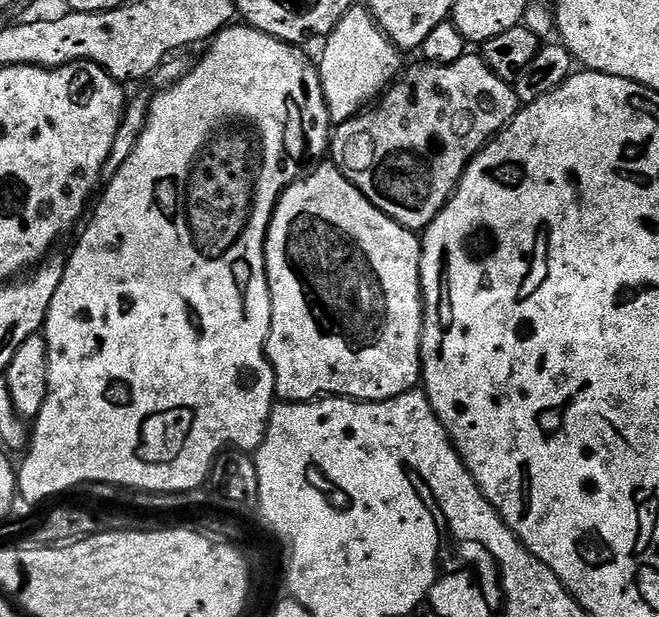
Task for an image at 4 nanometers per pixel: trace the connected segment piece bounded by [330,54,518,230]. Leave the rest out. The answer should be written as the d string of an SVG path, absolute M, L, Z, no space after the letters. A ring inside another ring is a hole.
M466 54L462 58L458 58L458 62L454 62L453 64L419 63L414 65L409 72L407 69L379 97L378 103L375 106L369 107L367 110L361 112L360 115L353 118L353 120L345 122L345 124L335 125L334 131L330 136L331 163L335 164L340 169L340 173L378 210L382 210L387 216L394 218L394 222L398 222L402 227L413 230L427 228L428 223L444 209L452 193L460 185L460 179L464 177L464 172L468 169L469 162L484 149L485 144L493 136L500 135L507 128L509 122L516 116L518 111L515 87L509 81L498 78L498 74L494 74L494 70L490 70L490 66L486 66L483 55L476 54L476 56L472 56L472 54Z

